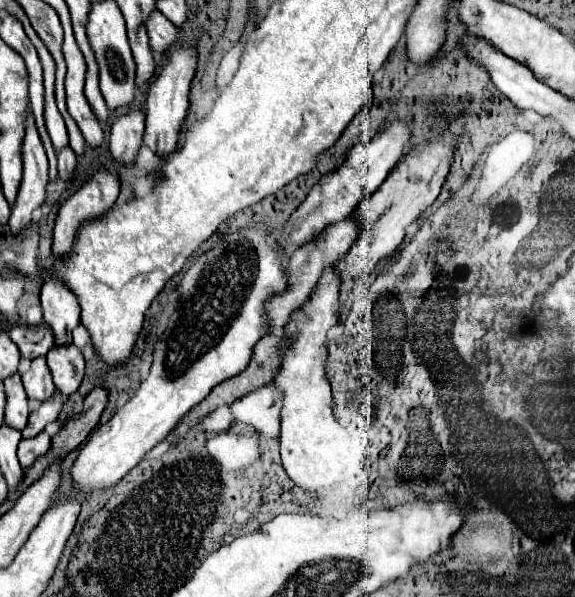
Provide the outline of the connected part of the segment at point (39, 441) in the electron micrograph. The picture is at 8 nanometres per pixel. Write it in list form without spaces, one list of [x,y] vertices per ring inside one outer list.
[[[39,432],[39,436],[33,438],[23,438],[17,448],[19,464],[23,468],[29,468],[39,456],[43,456],[43,452],[47,452],[49,446],[51,446],[51,438],[47,436],[47,432]]]

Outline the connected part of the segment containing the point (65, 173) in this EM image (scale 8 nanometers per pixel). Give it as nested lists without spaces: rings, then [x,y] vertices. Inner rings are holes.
[[[67,146],[67,148],[63,148],[63,152],[59,152],[57,158],[59,158],[59,166],[57,166],[59,178],[61,178],[61,180],[69,180],[71,174],[73,174],[73,170],[75,170],[75,164],[77,164],[75,154],[73,154],[71,148]]]

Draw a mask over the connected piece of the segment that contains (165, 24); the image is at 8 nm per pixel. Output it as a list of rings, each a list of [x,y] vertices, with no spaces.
[[[153,12],[149,22],[147,22],[147,32],[149,32],[149,44],[155,52],[163,54],[167,48],[171,48],[171,44],[177,40],[177,28],[161,14],[161,12]]]

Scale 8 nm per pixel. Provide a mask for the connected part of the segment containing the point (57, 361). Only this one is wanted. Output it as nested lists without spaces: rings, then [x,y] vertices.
[[[73,344],[53,346],[45,358],[53,374],[53,382],[61,390],[61,394],[71,396],[73,392],[77,392],[83,380],[83,370],[85,370],[81,350]]]

